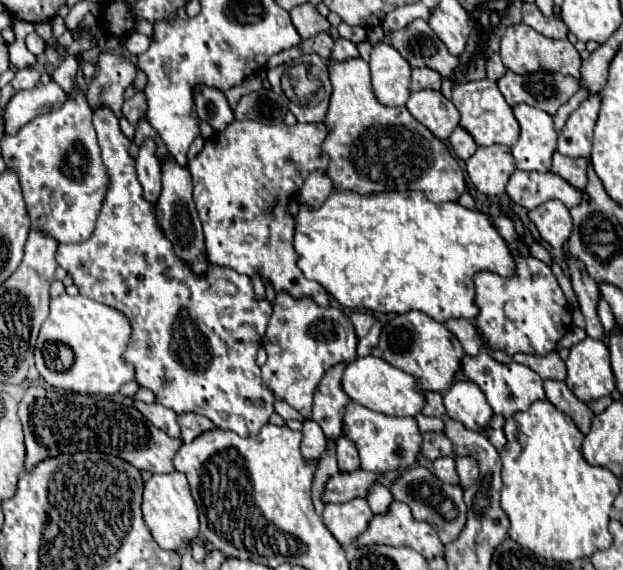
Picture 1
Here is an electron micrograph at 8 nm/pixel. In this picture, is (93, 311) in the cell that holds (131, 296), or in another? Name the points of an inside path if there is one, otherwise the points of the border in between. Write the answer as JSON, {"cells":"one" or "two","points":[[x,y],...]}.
{"cells":"two","points":[[80,293],[87,295],[94,301],[114,307],[114,309],[121,311],[130,319],[132,336],[124,353],[124,359],[135,367],[135,380]]}

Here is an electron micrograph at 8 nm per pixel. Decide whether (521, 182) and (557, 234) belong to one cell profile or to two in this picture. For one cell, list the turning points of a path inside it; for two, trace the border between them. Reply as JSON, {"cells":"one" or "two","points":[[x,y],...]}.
{"cells":"two","points":[[528,211],[534,210],[542,205],[542,203],[552,199],[561,201],[570,210]]}

